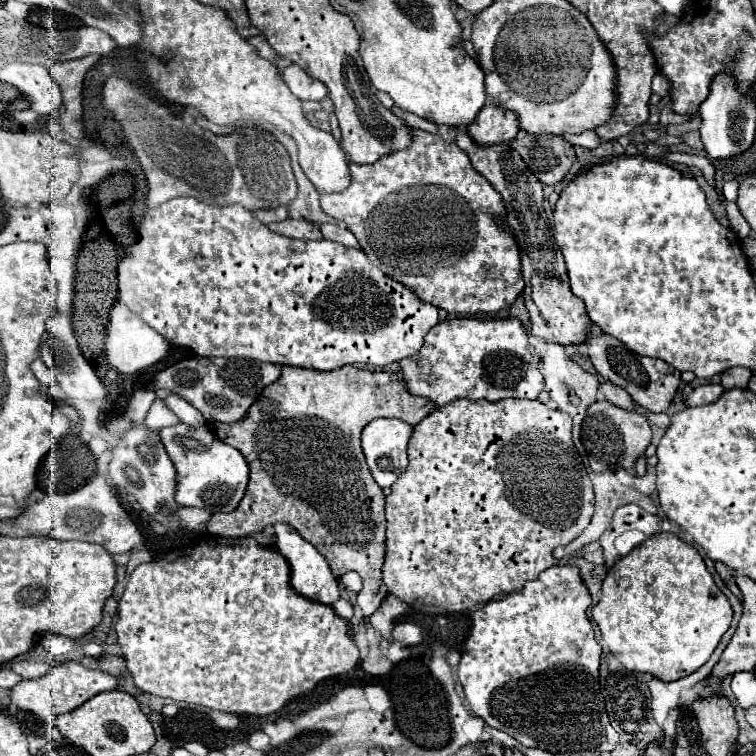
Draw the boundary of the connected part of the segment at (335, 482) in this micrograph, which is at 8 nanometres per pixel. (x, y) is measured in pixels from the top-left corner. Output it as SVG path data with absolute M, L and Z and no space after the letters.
M282 366L282 376L264 388L262 396L254 402L250 412L242 422L224 426L218 430L218 438L234 448L238 448L248 466L250 482L244 494L244 500L230 514L212 514L206 528L214 536L226 538L244 538L262 532L272 524L290 524L304 540L308 540L328 562L332 574L340 578L342 574L354 570L362 578L362 590L358 592L358 606L364 616L374 614L382 600L388 596L382 582L382 564L384 564L384 492L374 482L362 448L360 432L374 418L398 418L410 426L416 426L426 418L436 406L422 398L414 396L404 386L402 372L368 372L356 366L342 366L330 372Z

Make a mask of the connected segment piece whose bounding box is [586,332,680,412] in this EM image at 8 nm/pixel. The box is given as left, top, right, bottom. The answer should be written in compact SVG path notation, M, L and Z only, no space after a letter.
M592 332L586 346L588 346L588 358L592 360L594 368L604 380L624 388L630 394L630 398L648 412L668 410L680 384L680 372L676 368L672 368L664 360L638 356L626 350L618 340L612 340L612 336L604 336L602 332Z

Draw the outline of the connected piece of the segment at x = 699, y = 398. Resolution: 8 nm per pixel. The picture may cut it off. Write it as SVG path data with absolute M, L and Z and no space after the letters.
M704 384L698 386L690 396L688 396L688 406L704 406L704 404L712 404L716 402L720 396L724 394L722 384Z

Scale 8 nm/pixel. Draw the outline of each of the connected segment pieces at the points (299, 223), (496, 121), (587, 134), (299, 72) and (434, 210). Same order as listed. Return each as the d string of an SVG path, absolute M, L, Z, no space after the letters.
M284 220L268 226L272 232L286 236L286 238L296 238L296 240L322 240L322 232L316 224L306 222L306 220Z
M486 102L476 120L466 128L470 138L478 144L510 142L518 134L518 116L500 104Z
M585 131L581 134L564 134L564 139L567 138L568 142L573 146L581 146L585 148L590 148L591 150L597 148L600 144L599 136L593 131Z
M298 64L286 66L282 76L284 76L284 82L288 84L288 88L292 90L292 94L300 100L320 102L328 96L328 88L320 80L310 78Z
M418 128L410 130L412 136L412 144L404 150L392 152L388 156L382 156L378 162L374 164L356 164L356 162L348 162L348 170L350 170L350 186L342 192L322 192L320 194L320 206L322 210L332 216L334 220L342 222L360 242L360 248L366 252L368 260L380 268L388 278L404 284L408 290L412 290L420 300L430 302L436 308L442 308L446 312L452 314L462 314L462 316L474 316L474 314L496 314L504 308L510 308L514 304L514 300L522 294L524 290L524 280L521 274L520 248L518 248L518 240L514 240L514 234L510 228L506 228L502 224L502 216L506 216L506 204L502 200L502 196L490 186L490 182L478 174L474 170L474 166L470 164L470 158L466 156L466 152L462 152L454 142L446 142L440 134L430 134Z

